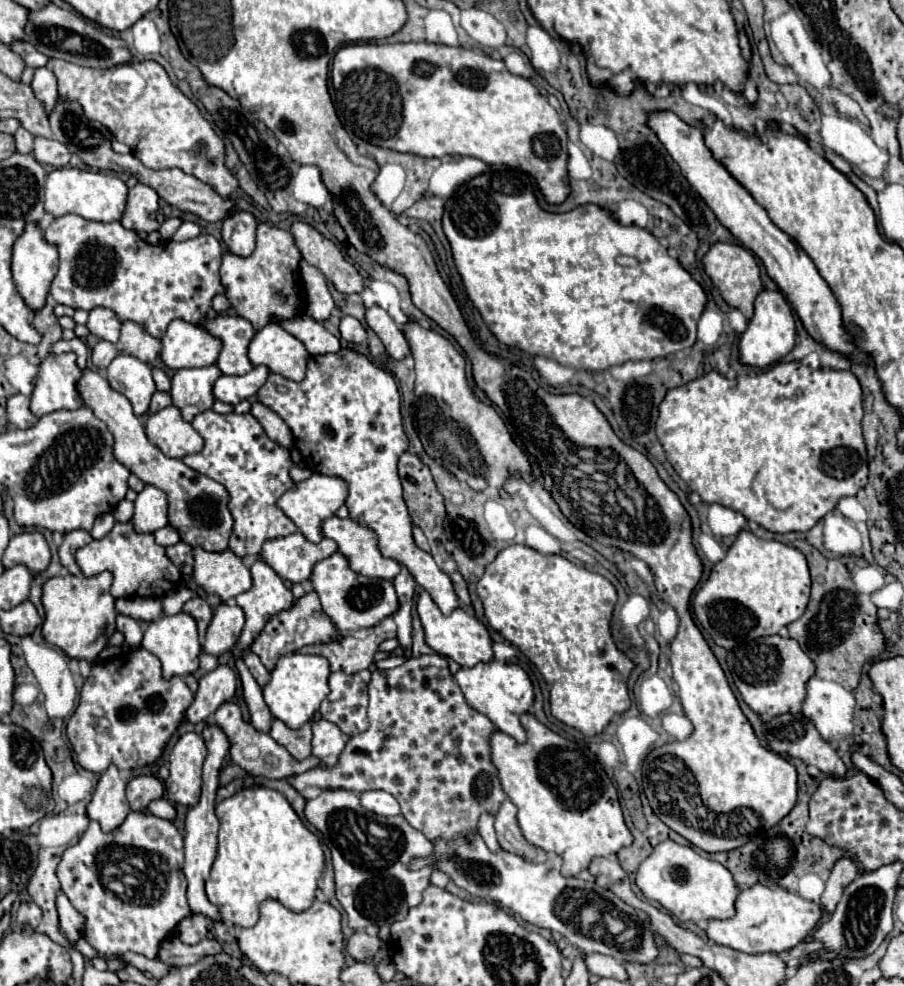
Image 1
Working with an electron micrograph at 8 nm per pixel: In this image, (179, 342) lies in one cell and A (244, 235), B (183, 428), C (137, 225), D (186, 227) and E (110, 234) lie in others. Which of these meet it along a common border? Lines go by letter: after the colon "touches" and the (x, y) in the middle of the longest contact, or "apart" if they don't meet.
A: apart
B: apart
C: apart
D: apart
E: touches (200, 326)

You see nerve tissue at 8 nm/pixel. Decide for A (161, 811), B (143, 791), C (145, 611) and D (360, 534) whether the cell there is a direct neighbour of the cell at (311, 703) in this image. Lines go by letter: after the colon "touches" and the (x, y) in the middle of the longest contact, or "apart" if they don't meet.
A: apart
B: apart
C: apart
D: apart

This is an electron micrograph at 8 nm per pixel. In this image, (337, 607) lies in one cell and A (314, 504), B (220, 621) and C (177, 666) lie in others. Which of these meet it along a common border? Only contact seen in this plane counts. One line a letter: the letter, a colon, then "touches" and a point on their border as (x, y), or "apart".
A: apart
B: apart
C: apart

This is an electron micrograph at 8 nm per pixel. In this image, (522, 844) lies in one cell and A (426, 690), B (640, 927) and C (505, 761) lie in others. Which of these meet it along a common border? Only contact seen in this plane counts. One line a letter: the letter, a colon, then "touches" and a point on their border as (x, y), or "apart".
A: touches (498, 805)
B: touches (523, 858)
C: touches (522, 831)

